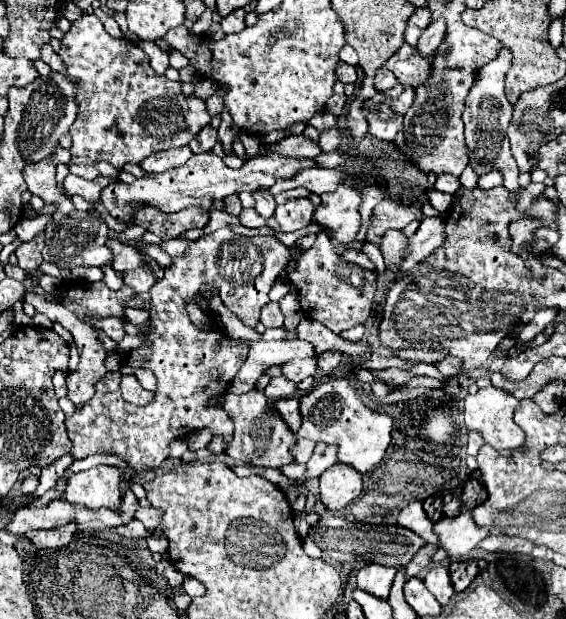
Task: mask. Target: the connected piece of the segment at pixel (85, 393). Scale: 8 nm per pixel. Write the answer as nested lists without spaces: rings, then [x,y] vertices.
[[[27,294],[27,296],[25,296],[25,302],[29,302],[37,312],[45,314],[51,322],[61,324],[63,328],[67,328],[67,330],[73,334],[73,338],[75,338],[75,342],[77,342],[77,350],[79,350],[79,358],[81,358],[81,360],[79,360],[79,364],[77,364],[77,370],[71,372],[69,378],[67,378],[67,386],[69,386],[67,396],[73,400],[75,406],[81,406],[85,400],[89,400],[89,398],[93,396],[93,392],[95,392],[93,384],[95,384],[97,380],[101,380],[101,378],[107,374],[107,368],[105,368],[107,350],[105,350],[103,344],[99,342],[95,330],[93,330],[91,326],[83,324],[83,322],[81,322],[75,314],[71,314],[65,306],[61,306],[61,304],[57,304],[57,302],[49,302],[49,300],[45,300],[45,298],[37,296],[37,294]]]

